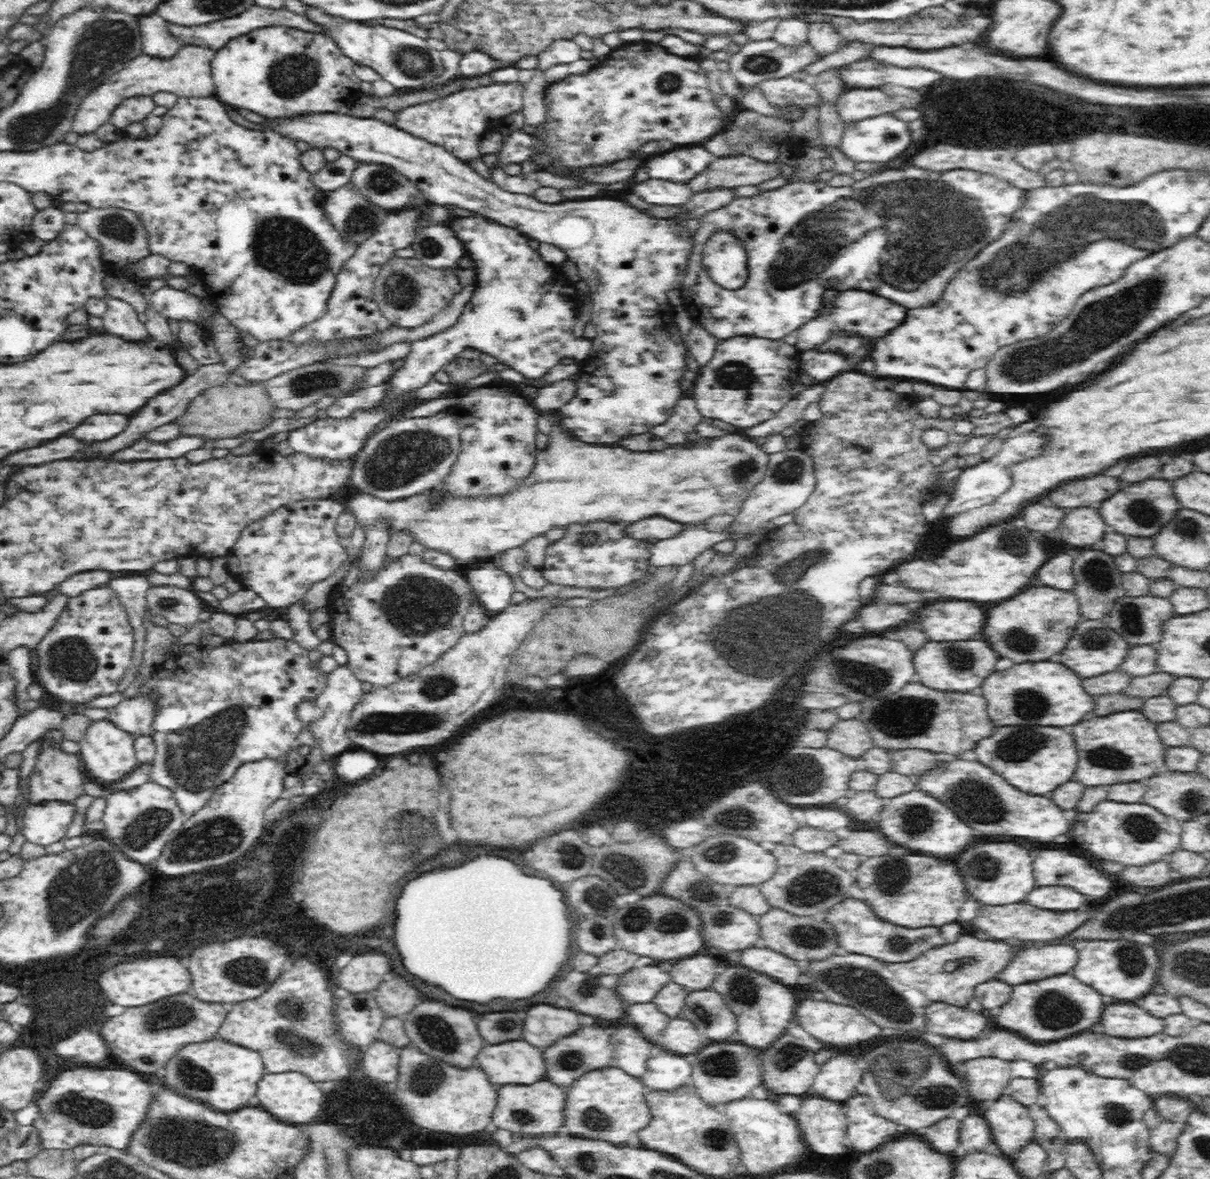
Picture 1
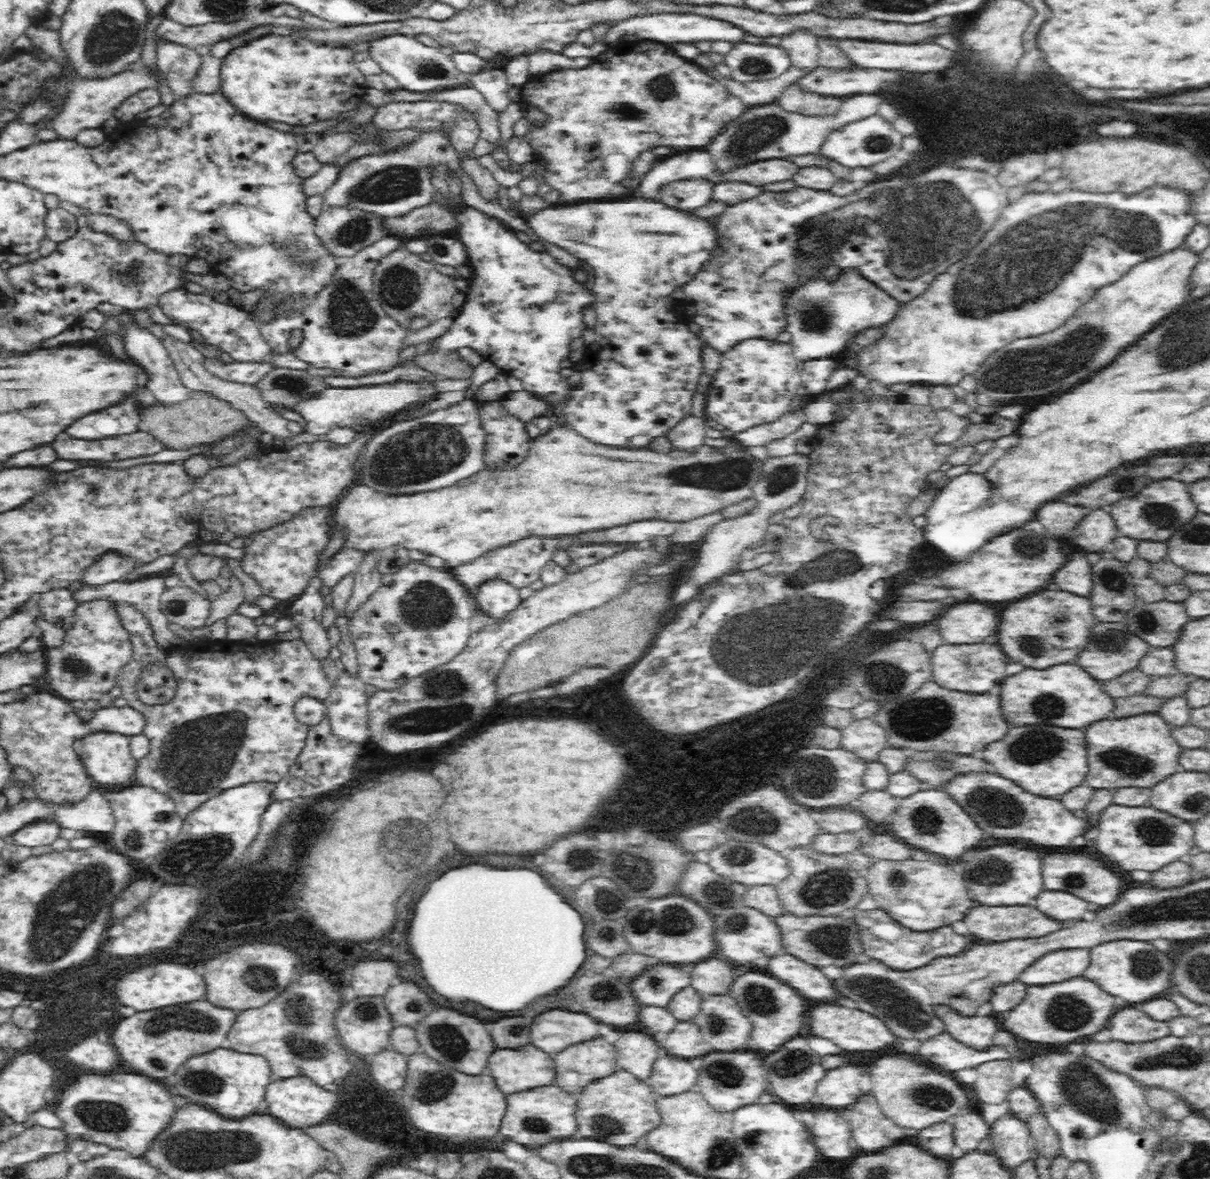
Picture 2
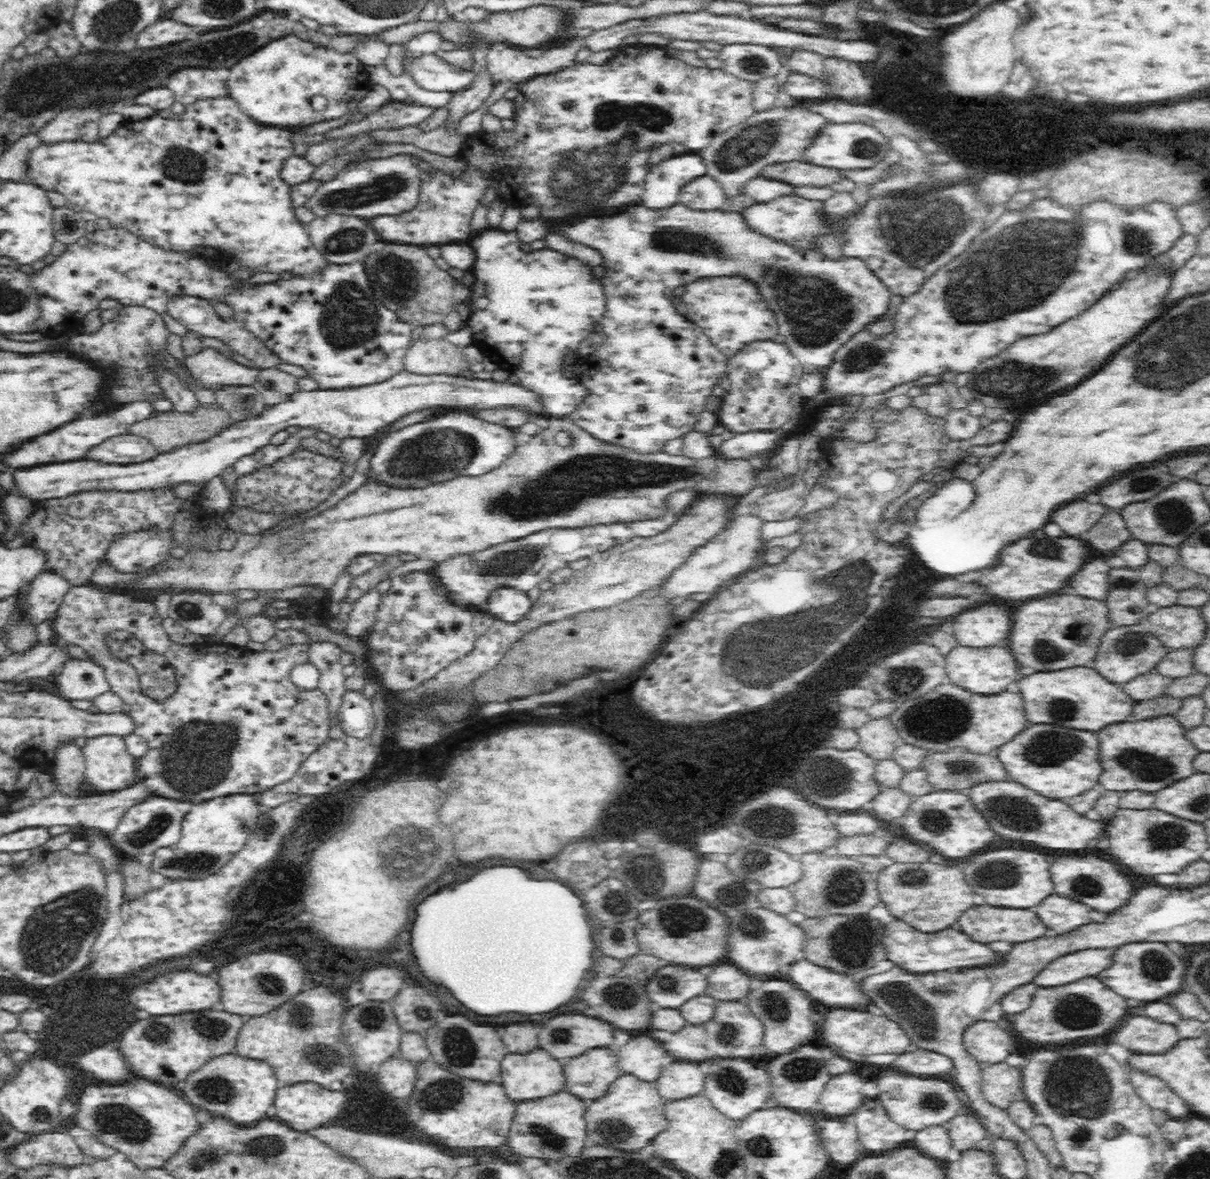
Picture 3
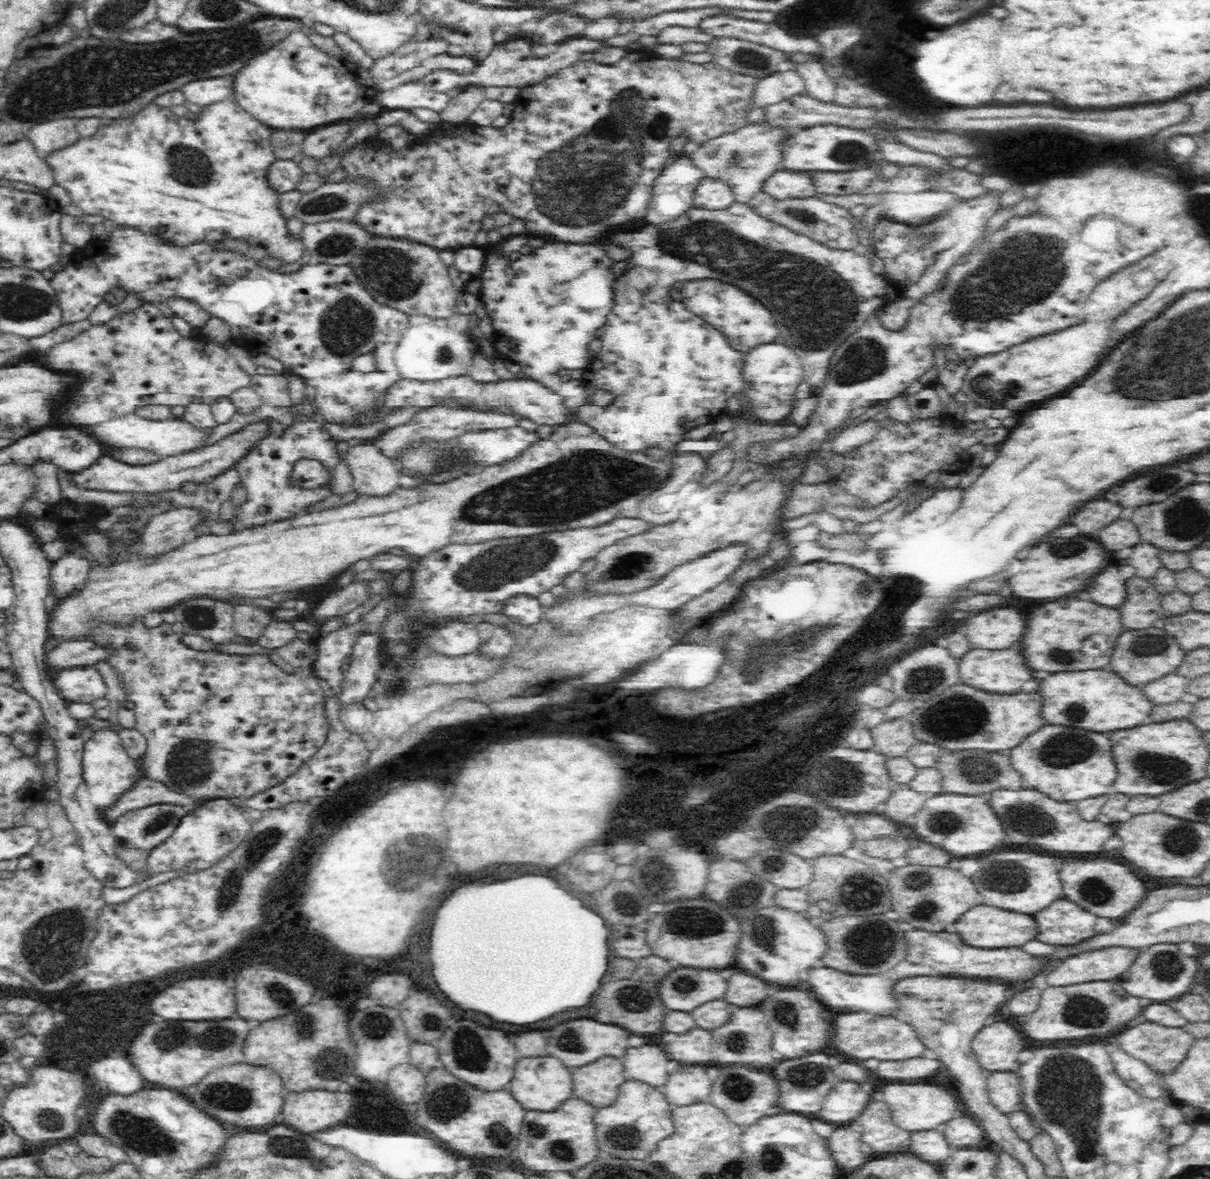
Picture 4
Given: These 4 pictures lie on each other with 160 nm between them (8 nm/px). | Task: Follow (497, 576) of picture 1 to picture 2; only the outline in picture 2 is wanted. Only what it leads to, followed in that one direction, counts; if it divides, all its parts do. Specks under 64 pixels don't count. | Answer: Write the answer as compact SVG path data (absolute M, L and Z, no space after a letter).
M502 580L484 582L480 588L472 590L471 593L477 604L477 610L496 620L506 618L523 602L518 589Z

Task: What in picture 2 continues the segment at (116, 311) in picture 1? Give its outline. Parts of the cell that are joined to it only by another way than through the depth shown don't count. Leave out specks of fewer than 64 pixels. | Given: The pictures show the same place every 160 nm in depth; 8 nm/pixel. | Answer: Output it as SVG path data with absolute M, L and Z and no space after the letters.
M126 324L126 336L123 339L124 348L132 356L132 360L144 370L146 374L146 386L154 392L154 396L166 405L180 404L191 397L192 390L186 387L180 378L180 373L176 370L176 364L172 360L168 349L164 346L161 339L158 339L149 330L139 328L135 324Z

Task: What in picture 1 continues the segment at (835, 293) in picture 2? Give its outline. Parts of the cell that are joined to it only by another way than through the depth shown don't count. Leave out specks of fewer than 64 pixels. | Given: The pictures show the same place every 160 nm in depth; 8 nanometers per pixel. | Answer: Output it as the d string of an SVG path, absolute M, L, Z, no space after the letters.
M850 288L850 290L840 292L832 306L822 306L812 320L804 322L800 328L796 329L798 332L796 348L802 352L808 352L808 350L816 352L830 338L842 336L842 332L860 334L860 336L882 336L888 330L892 330L894 326L898 326L905 316L906 308L898 306L898 303L888 298L882 298L882 295L874 292L868 292L868 290Z

